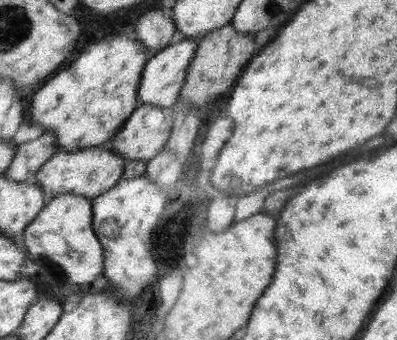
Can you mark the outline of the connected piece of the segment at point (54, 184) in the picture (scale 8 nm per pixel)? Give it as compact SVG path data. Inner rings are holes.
M105 144L85 146L78 152L58 151L52 155L38 170L32 182L39 184L46 196L56 197L60 194L80 194L92 200L108 192L124 174L124 160L119 154Z

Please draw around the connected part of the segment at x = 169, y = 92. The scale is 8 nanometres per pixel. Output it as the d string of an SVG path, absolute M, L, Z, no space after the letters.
M178 37L170 45L157 50L144 65L138 85L138 98L140 104L146 102L154 107L172 108L179 100L179 92L185 81L188 65L198 46L196 38Z

